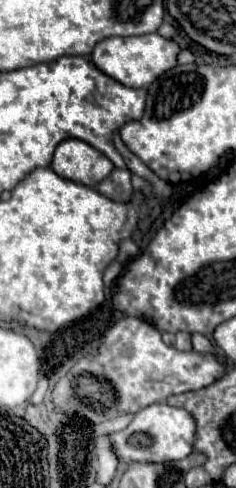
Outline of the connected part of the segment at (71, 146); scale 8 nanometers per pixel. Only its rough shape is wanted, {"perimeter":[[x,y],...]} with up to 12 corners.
{"perimeter":[[81,139],[61,141],[51,167],[61,177],[97,187],[115,169]]}

